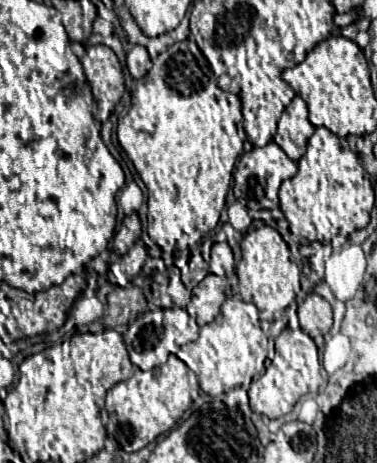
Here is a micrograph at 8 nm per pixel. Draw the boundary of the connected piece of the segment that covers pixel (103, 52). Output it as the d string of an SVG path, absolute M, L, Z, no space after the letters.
M89 45L85 47L81 65L95 97L93 115L99 121L107 121L125 91L121 63L107 45Z

